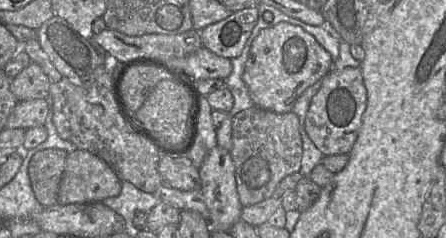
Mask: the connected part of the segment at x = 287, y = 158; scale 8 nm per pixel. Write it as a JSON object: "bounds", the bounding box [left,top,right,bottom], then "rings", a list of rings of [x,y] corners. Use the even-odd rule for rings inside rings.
{"bounds":[230,105,303,207],"rings":[[[254,105],[234,116],[230,155],[242,207],[273,197],[275,189],[286,176],[299,173],[303,156],[299,129],[300,120],[293,112],[278,114]]]}

